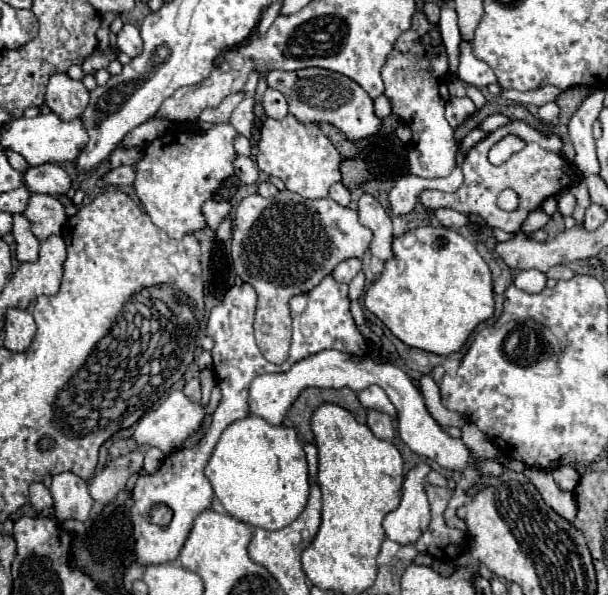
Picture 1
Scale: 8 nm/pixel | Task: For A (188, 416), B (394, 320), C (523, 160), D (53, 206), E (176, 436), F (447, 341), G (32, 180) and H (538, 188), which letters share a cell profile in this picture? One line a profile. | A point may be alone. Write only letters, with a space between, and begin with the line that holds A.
A E
B F
C H
D
G

